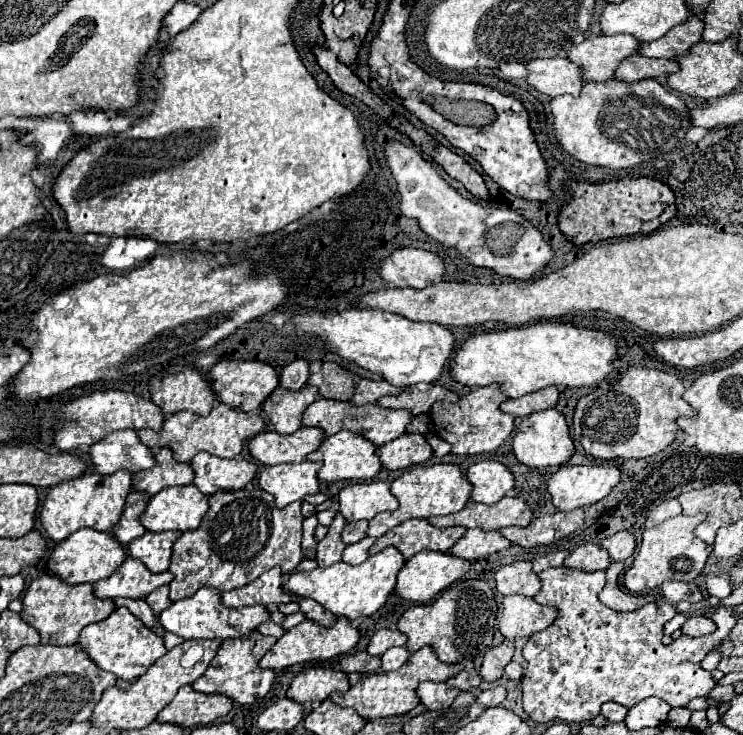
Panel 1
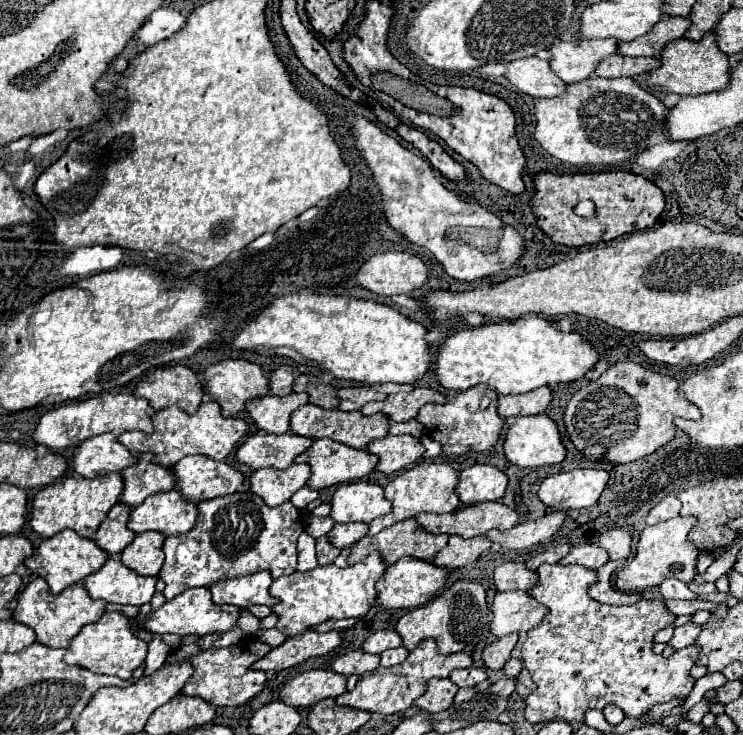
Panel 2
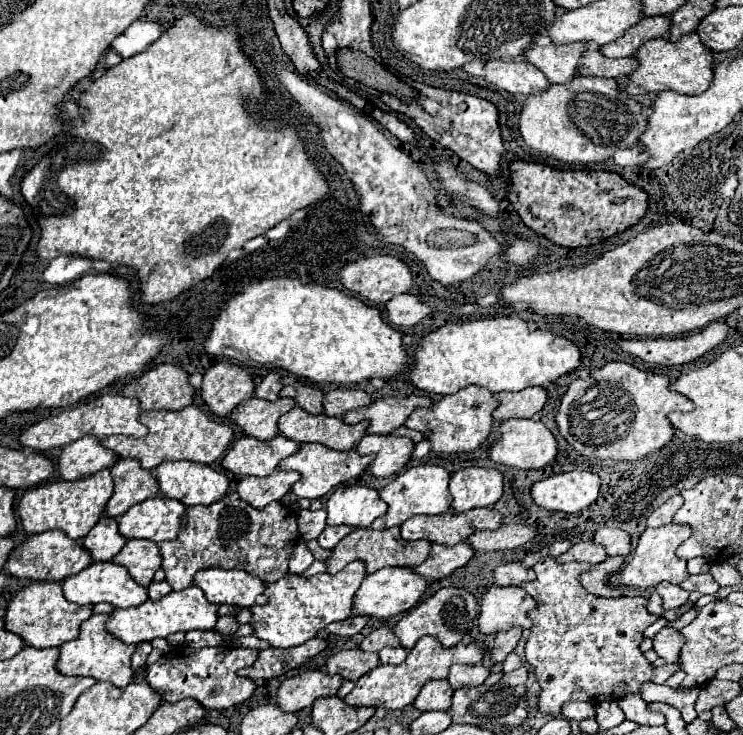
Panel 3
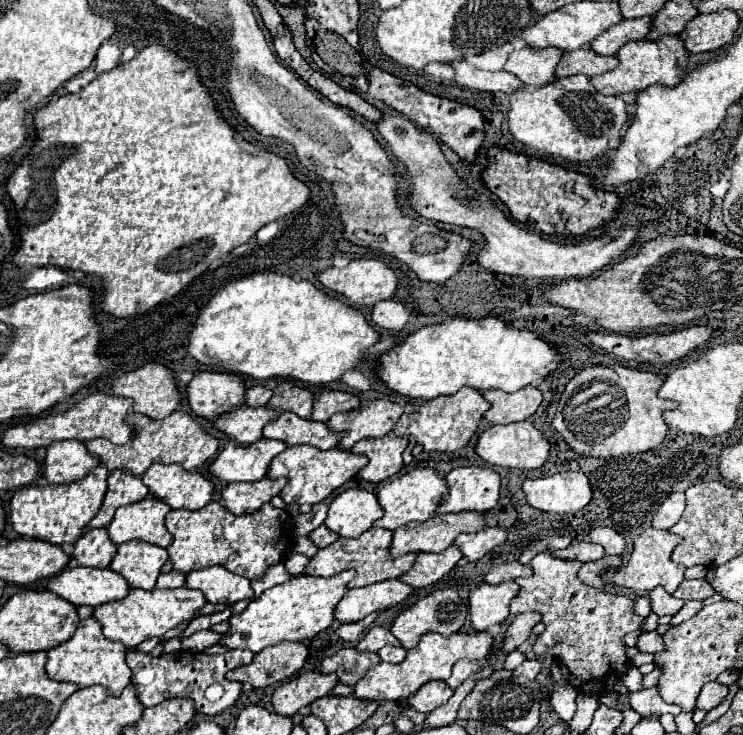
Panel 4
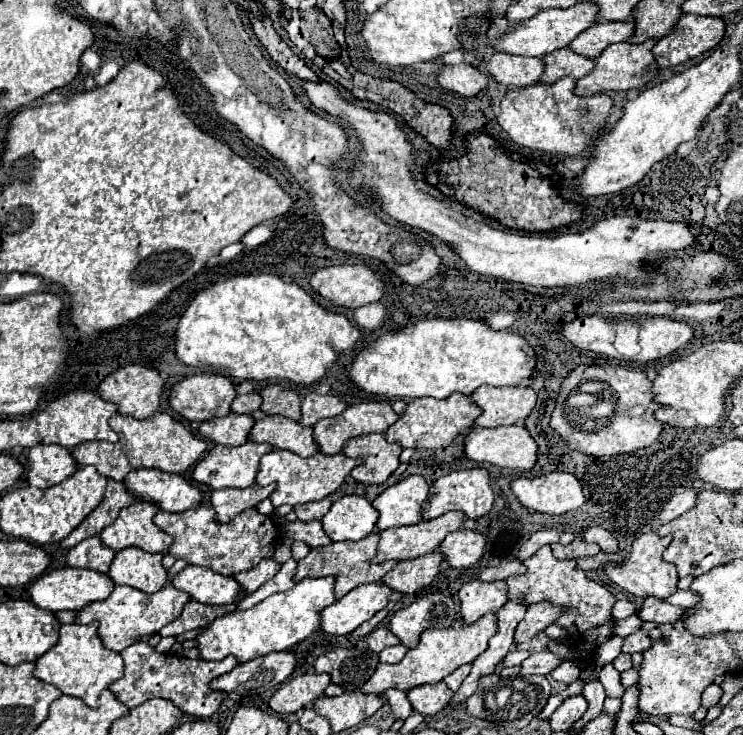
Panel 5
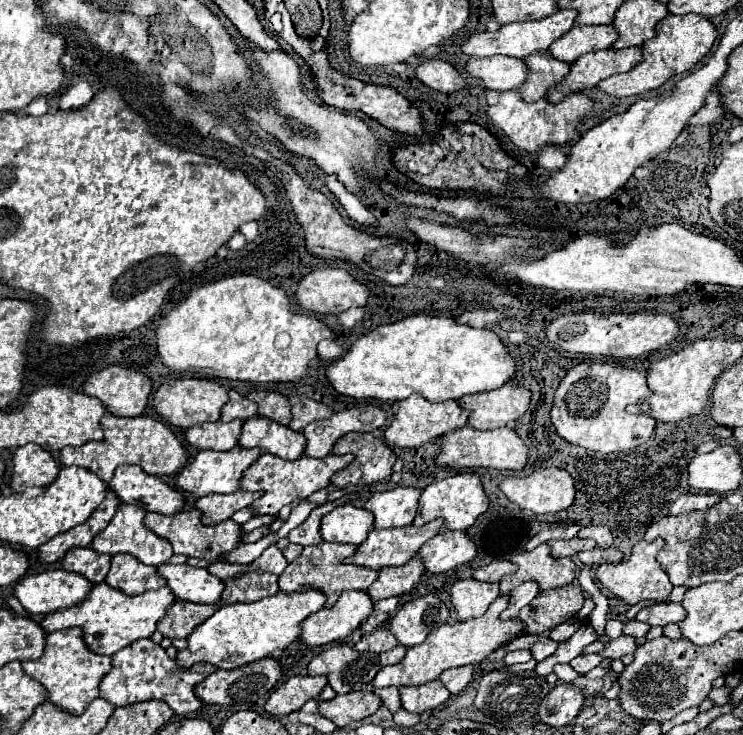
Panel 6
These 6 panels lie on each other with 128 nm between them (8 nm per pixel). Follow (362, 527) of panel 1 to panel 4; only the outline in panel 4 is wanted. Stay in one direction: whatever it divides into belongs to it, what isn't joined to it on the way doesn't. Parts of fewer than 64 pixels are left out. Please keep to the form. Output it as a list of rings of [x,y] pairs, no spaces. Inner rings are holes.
[[[318,526],[316,530],[310,532],[310,540],[312,540],[318,548],[326,548],[326,546],[330,546],[332,542],[338,540],[338,534],[330,532],[326,526]]]

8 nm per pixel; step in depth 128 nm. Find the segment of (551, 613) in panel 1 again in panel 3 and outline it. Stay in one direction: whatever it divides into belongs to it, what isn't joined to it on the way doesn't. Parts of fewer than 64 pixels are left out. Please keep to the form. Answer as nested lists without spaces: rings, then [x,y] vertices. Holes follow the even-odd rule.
[[[492,586],[482,596],[478,606],[478,628],[482,634],[498,634],[514,626],[526,630],[532,628],[532,620],[526,612],[536,608],[536,602],[520,586]]]

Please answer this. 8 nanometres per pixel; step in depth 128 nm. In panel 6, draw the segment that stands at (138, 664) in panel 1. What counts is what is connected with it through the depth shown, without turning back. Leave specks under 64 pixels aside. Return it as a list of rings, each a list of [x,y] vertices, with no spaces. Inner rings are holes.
[[[68,628],[46,634],[44,654],[38,660],[22,662],[22,668],[46,688],[48,702],[68,714],[82,714],[84,708],[98,696],[98,684],[104,674],[110,672],[112,664],[110,656],[98,656],[86,648],[80,628]]]

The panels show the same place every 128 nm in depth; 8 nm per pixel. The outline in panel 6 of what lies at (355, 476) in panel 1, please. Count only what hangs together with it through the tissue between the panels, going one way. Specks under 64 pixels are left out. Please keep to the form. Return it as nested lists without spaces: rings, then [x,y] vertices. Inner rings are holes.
[[[262,454],[250,468],[248,472],[244,472],[244,476],[240,478],[240,488],[242,490],[262,490],[262,498],[258,498],[256,502],[250,504],[252,508],[252,514],[254,516],[264,516],[264,514],[270,514],[274,516],[276,512],[280,512],[282,506],[286,504],[292,504],[294,500],[304,500],[308,498],[312,492],[320,490],[320,488],[326,488],[330,484],[330,478],[346,468],[350,462],[352,462],[352,454],[344,454],[344,456],[334,456],[334,454],[328,454],[324,458],[310,458],[310,456],[300,456],[298,460],[292,460],[292,462],[286,462],[286,460],[280,460],[278,456],[272,456],[272,454]]]

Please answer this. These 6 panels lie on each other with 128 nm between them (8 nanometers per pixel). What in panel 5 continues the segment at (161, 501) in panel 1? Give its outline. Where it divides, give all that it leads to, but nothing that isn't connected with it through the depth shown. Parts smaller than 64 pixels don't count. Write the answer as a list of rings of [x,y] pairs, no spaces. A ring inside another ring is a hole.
[[[132,502],[120,510],[118,518],[110,526],[102,530],[102,544],[116,552],[136,546],[150,554],[166,554],[172,544],[172,536],[164,534],[152,522],[156,512],[158,508],[152,502]]]

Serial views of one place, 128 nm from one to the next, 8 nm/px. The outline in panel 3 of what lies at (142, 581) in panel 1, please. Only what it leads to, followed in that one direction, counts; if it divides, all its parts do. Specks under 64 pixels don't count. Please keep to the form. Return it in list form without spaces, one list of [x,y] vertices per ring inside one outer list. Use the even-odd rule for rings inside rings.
[[[92,562],[82,572],[64,578],[62,590],[70,602],[76,602],[82,606],[108,602],[118,608],[128,608],[128,606],[136,606],[136,604],[142,604],[148,600],[148,590],[144,586],[136,584],[124,566],[116,566],[114,562]]]

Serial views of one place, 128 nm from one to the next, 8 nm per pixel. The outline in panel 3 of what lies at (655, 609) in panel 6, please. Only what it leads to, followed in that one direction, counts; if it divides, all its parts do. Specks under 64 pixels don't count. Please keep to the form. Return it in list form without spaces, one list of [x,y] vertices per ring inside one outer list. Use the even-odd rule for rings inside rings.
[[[658,584],[656,592],[662,598],[662,608],[664,610],[674,610],[674,608],[686,604],[686,600],[690,596],[686,590],[682,590],[680,586],[674,586],[674,584]]]

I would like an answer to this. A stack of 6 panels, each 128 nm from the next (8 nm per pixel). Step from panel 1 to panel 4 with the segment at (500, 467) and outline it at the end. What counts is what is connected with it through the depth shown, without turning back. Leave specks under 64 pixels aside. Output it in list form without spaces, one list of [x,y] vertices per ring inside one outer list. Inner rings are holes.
[[[454,468],[446,476],[448,500],[440,504],[436,514],[448,512],[488,512],[498,502],[500,476],[492,468]]]

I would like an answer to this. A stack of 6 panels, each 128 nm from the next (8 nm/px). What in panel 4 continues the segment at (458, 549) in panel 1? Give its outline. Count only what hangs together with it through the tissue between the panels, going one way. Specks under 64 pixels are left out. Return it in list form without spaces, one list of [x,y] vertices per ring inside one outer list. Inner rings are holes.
[[[448,546],[440,554],[418,554],[414,566],[398,580],[402,580],[412,588],[426,588],[438,582],[444,574],[448,574],[460,558],[462,554],[456,552],[456,546]]]

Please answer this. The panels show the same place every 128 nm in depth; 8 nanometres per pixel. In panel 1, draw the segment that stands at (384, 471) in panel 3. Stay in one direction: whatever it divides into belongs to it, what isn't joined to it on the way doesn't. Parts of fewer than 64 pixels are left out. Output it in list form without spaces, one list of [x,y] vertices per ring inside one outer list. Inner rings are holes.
[[[404,434],[384,446],[378,446],[376,454],[380,456],[384,468],[404,470],[428,462],[432,458],[432,448],[422,434]]]

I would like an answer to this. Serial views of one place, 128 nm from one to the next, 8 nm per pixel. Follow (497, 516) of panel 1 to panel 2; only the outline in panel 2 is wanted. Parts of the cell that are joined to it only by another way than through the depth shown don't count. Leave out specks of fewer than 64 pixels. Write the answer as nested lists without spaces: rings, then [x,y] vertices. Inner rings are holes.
[[[502,502],[462,506],[450,514],[420,514],[414,518],[430,534],[458,534],[462,538],[482,536],[492,528],[508,530],[518,524],[518,514]]]

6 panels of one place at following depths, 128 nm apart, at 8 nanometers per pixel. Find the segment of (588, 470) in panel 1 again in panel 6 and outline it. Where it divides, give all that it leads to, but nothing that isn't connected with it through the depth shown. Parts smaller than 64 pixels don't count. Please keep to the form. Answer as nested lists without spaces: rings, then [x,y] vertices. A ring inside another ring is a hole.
[[[542,468],[526,478],[504,478],[498,488],[522,510],[536,514],[554,514],[574,502],[574,480],[566,470]]]

